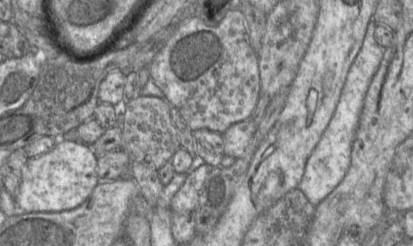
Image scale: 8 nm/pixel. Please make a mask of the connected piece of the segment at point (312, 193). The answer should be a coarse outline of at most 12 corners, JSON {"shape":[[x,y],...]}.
{"shape":[[368,24],[335,112],[298,187],[315,207],[350,167],[365,96],[385,52]]}

